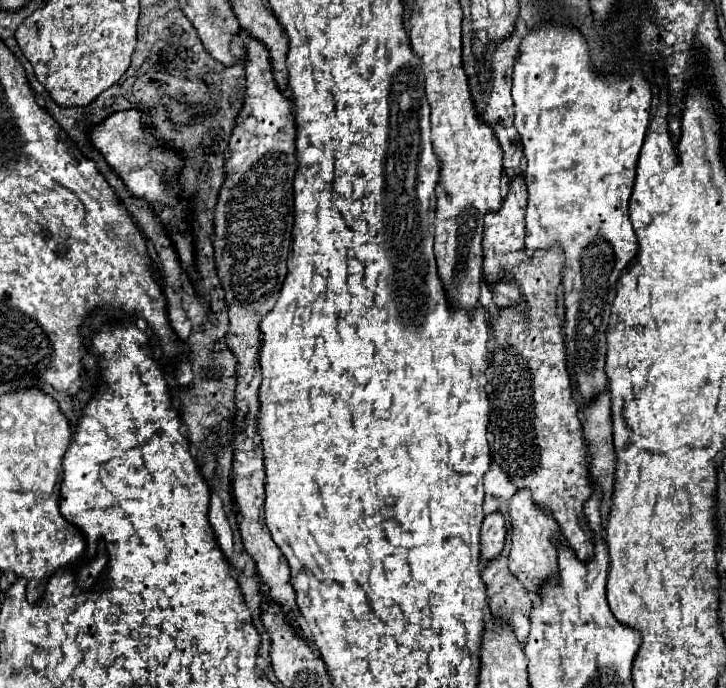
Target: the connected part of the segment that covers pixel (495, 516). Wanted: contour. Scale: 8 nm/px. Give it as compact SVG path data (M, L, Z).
M494 511L494 513L484 517L480 545L482 545L482 555L486 561L500 555L504 541L506 541L506 533L508 533L506 531L506 519L500 511Z

